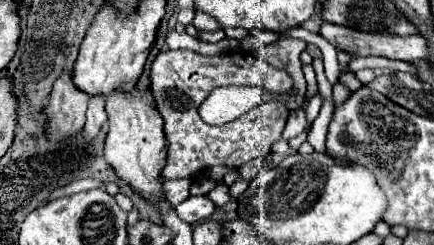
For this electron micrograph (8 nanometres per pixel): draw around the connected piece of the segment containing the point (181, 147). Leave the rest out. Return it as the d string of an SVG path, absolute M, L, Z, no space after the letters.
M166 50L156 56L151 66L150 88L156 94L156 106L164 120L164 134L170 144L166 164L160 172L162 180L200 178L216 164L238 168L250 160L266 158L270 154L270 146L282 138L290 110L278 100L262 102L248 110L248 114L242 114L224 126L210 126L200 118L198 108L208 94L218 86L232 84L260 86L274 96L288 96L294 86L292 76L286 70L274 68L252 54L206 58L190 50Z

